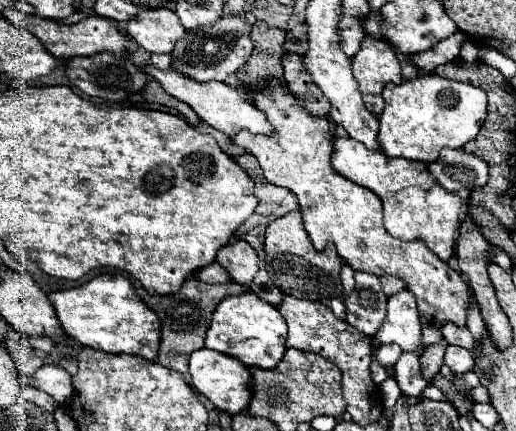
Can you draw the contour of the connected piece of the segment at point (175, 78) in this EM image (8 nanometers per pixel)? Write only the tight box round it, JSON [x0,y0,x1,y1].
[140,64,270,138]

